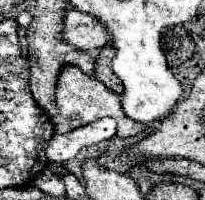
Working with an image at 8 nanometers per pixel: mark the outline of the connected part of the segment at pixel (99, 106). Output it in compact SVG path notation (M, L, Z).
M66 64L60 70L60 74L58 74L58 82L56 82L56 106L58 106L58 114L52 118L56 134L66 134L66 132L70 132L74 128L86 126L86 124L90 124L94 120L104 118L104 116L110 116L110 118L118 120L116 134L120 138L132 138L132 136L140 134L146 128L144 124L138 124L138 122L126 118L126 114L122 112L122 106L120 106L120 96L116 92L108 90L100 80L82 74L82 70L78 70L72 64Z

